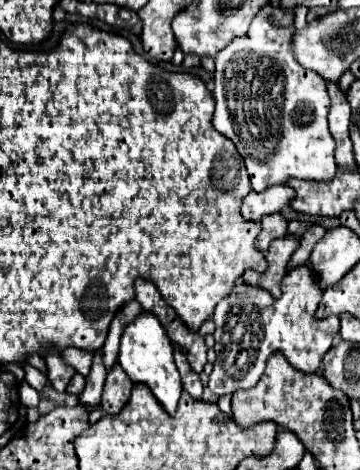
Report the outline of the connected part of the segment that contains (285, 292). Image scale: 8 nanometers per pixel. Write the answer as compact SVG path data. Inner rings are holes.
M300 266L300 270L292 270L284 276L280 298L272 298L266 290L252 290L252 286L244 286L244 282L238 280L232 288L232 296L222 298L212 316L216 324L216 364L208 388L216 396L254 388L260 374L264 374L268 358L276 352L284 354L298 372L318 372L326 352L332 348L334 338L340 332L338 316L332 315L326 320L314 316L320 298L322 290L308 266Z

